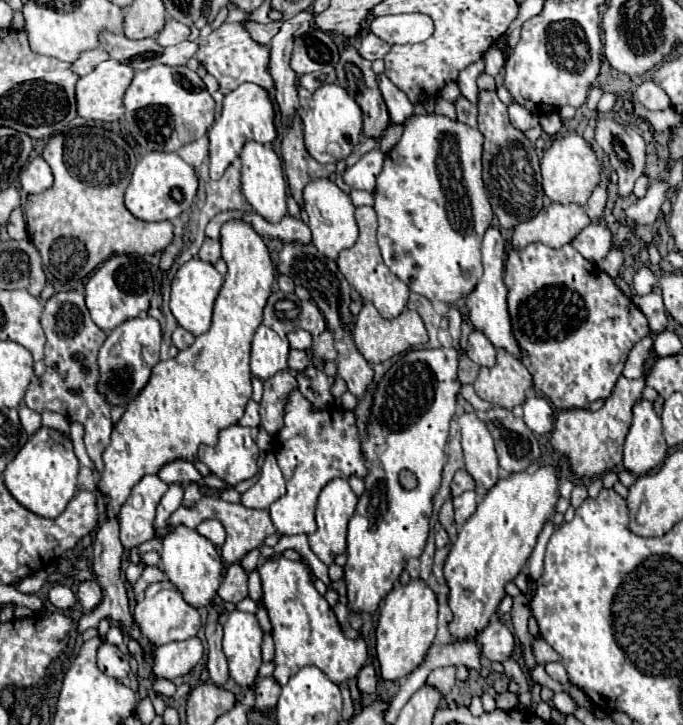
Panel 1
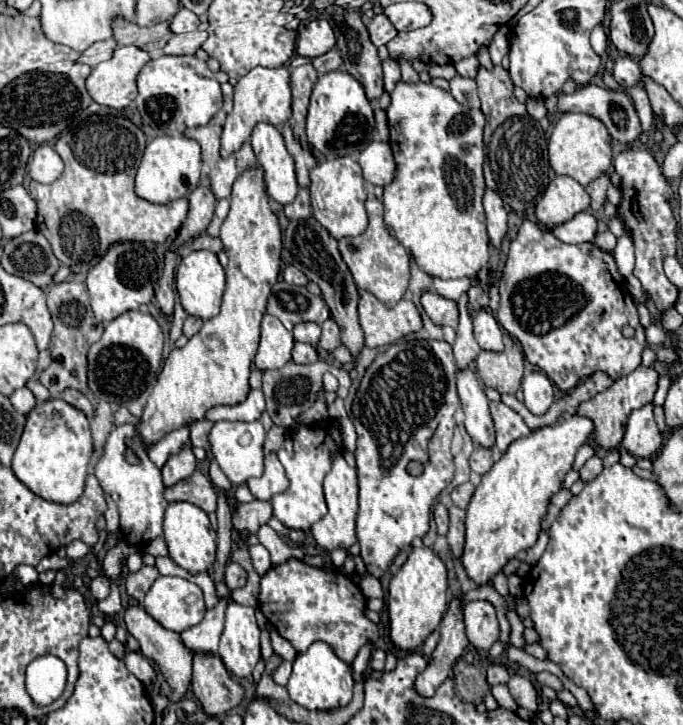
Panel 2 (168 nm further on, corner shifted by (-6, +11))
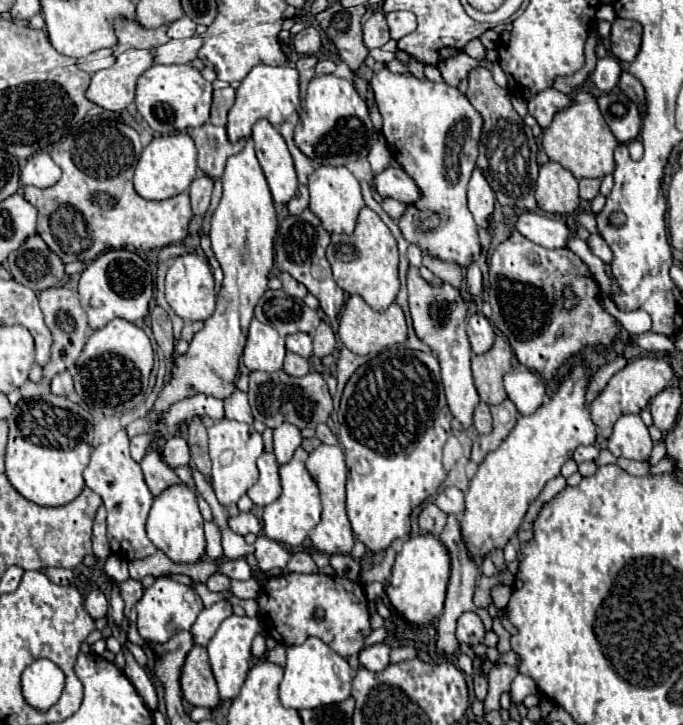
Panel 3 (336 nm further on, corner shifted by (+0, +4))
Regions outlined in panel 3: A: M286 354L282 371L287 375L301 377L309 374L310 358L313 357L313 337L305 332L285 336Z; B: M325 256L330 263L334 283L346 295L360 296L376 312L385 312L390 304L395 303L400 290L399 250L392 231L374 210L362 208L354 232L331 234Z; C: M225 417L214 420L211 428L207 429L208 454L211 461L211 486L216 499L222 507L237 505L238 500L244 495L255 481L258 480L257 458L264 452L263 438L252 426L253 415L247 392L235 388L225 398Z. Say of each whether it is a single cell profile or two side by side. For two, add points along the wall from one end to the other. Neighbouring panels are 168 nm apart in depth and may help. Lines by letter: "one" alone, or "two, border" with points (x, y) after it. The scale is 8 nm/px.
A: two, border (286, 351), (293, 351), (309, 360)
B: one
C: two, border (224, 417), (241, 420), (251, 425)

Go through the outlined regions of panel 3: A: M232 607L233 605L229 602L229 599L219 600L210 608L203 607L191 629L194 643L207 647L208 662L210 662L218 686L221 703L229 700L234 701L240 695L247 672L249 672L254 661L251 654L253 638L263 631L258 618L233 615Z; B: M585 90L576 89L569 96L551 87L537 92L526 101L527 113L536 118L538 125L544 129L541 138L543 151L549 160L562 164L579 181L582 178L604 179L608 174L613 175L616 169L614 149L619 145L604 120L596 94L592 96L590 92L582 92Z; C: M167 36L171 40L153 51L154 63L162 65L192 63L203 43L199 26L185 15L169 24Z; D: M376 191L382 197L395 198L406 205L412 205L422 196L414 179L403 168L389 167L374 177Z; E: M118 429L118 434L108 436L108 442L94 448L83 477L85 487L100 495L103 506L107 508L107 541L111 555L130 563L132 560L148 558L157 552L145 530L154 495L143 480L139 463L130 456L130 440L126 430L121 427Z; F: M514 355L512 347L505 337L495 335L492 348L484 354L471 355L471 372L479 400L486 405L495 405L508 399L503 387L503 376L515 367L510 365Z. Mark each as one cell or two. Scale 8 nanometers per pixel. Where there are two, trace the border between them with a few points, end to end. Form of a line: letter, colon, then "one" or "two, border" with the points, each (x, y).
A: two, border (232, 615), (230, 614), (217, 627), (207, 642), (207, 646)
B: two, border (570, 96), (570, 102), (553, 115), (551, 122), (545, 129)
C: two, border (199, 33), (188, 37), (171, 39)
D: one
E: one
F: one

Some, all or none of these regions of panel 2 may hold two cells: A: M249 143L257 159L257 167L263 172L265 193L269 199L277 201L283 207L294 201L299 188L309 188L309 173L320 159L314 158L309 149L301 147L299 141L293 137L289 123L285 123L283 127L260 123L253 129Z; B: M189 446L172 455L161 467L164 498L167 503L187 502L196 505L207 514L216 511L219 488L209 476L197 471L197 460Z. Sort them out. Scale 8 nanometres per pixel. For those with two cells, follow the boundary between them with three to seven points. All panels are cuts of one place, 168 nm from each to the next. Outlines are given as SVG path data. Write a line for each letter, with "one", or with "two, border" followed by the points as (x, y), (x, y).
A: two, border (280, 127), (286, 150), (293, 161), (295, 180), (299, 187)
B: two, border (195, 469), (186, 478), (165, 488)

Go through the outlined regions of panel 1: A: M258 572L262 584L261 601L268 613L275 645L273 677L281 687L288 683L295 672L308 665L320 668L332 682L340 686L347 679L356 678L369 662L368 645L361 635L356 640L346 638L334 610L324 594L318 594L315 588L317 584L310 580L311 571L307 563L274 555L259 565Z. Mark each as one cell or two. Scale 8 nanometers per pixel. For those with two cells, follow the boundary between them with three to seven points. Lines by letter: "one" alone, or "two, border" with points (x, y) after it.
A: one

